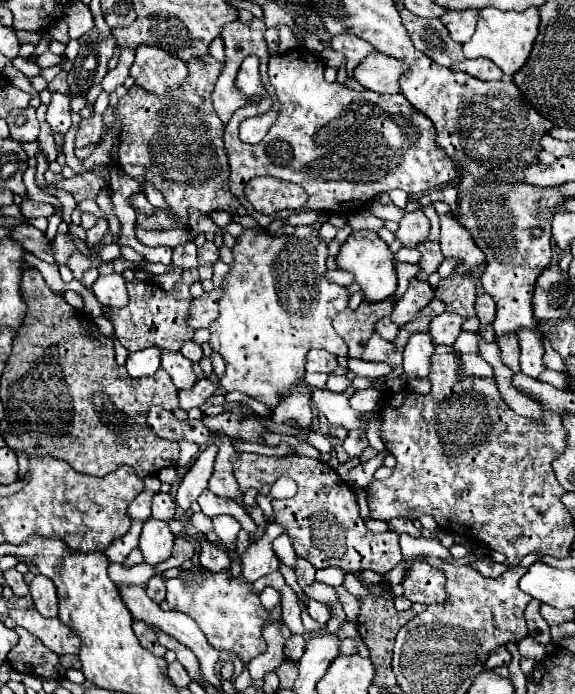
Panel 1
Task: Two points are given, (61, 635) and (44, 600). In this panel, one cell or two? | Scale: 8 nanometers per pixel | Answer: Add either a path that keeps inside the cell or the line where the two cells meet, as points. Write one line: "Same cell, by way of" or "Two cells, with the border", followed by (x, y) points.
Two cells, with the border (33, 606), (44, 617), (58, 617)

